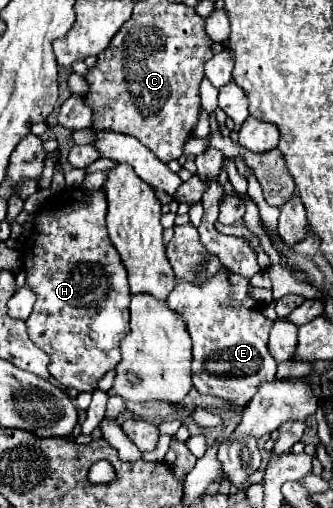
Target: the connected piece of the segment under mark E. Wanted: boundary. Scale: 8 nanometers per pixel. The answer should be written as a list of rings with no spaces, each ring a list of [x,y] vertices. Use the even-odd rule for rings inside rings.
[[[222,269],[204,285],[176,279],[176,287],[166,301],[168,307],[184,319],[192,337],[194,387],[198,393],[224,399],[234,411],[242,411],[256,393],[256,387],[272,381],[276,375],[276,361],[266,347],[272,321],[266,319],[246,295],[248,285],[250,281],[246,277]]]

